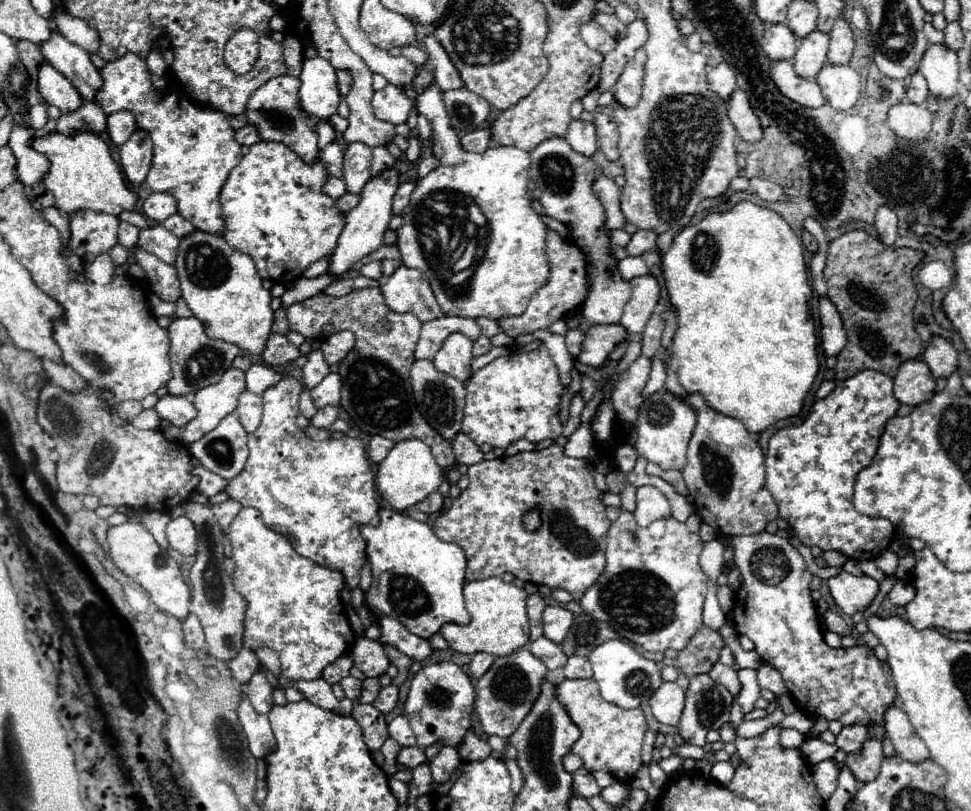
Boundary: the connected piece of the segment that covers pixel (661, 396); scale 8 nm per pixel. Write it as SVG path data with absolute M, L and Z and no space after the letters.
M660 390L644 400L638 410L636 422L636 450L648 462L658 464L664 470L682 470L686 466L686 448L692 436L692 428L696 424L696 414L692 408L682 404L668 390Z

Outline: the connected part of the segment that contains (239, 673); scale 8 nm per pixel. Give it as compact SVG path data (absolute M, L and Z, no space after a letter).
M242 648L236 658L232 658L232 660L226 662L226 666L228 666L228 670L232 672L232 676L244 684L250 681L252 672L258 670L260 662L258 662L258 658L256 658L256 654L254 654L252 650Z

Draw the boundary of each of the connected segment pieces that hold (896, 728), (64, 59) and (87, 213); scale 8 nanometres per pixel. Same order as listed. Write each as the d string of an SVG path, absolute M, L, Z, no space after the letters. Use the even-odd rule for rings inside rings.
M888 706L884 712L884 728L888 738L892 740L896 754L904 756L906 760L926 760L930 758L926 744L916 736L912 724L898 706Z
M52 30L52 36L40 44L40 52L48 64L52 64L74 84L84 100L94 100L92 92L100 88L100 74L96 72L86 50L68 42L58 30Z
M78 210L70 214L70 242L68 248L82 260L92 260L100 252L110 250L116 242L118 218L94 210Z

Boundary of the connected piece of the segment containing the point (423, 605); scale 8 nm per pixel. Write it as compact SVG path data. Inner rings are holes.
M380 508L378 526L360 526L366 542L366 558L372 568L372 586L366 594L368 606L376 614L392 616L412 634L430 638L440 624L468 624L470 616L464 606L464 552L452 542L440 540L432 528L398 510Z

